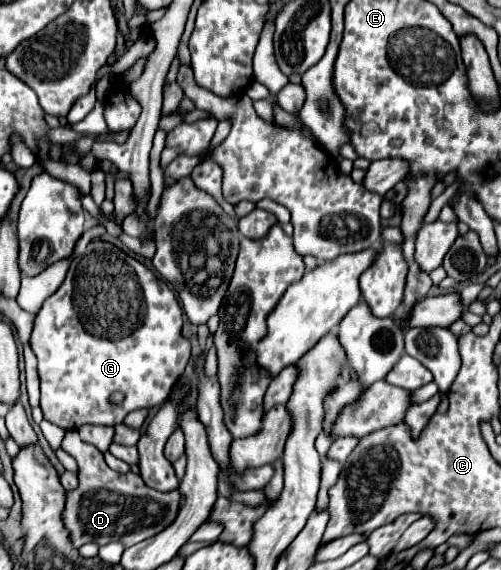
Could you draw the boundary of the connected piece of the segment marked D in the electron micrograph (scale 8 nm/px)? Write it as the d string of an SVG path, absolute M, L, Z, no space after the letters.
M77 431L65 433L61 449L69 453L79 467L79 487L67 493L67 503L63 511L63 523L69 529L71 541L77 549L91 541L97 545L119 541L125 547L131 547L157 535L175 521L181 501L179 491L161 493L147 487L141 475L135 475L131 471L125 475L115 473L107 467L103 455L95 447L79 439Z

